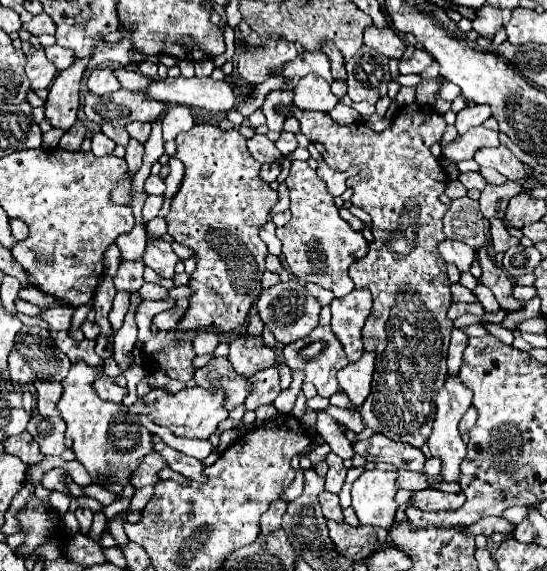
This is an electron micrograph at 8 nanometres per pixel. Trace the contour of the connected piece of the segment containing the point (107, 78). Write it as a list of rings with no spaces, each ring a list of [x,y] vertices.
[[[104,67],[104,69],[94,69],[90,75],[88,75],[88,91],[92,91],[94,95],[106,95],[106,93],[112,93],[112,91],[118,91],[120,89],[120,83],[118,79],[112,75],[112,69],[110,67]]]

